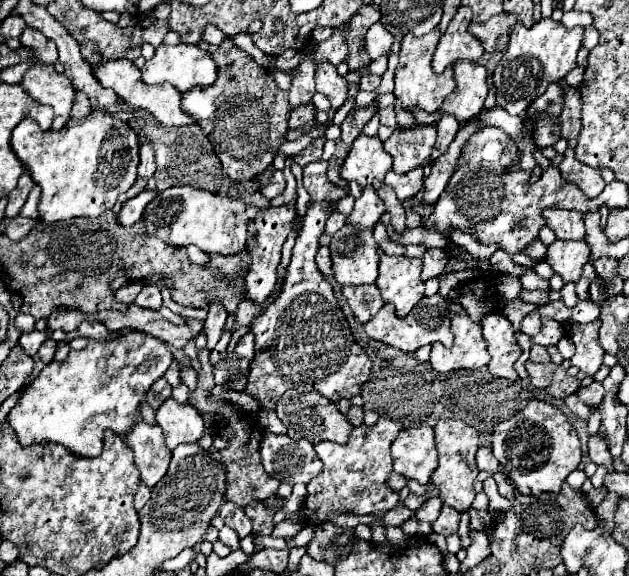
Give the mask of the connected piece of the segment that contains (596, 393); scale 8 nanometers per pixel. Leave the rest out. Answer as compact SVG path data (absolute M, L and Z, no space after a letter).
M594 381L590 387L580 387L580 389L576 389L574 395L578 395L580 401L584 401L586 405L596 407L596 405L602 401L602 397L604 397L604 389L602 389L602 383L596 383L596 381Z

